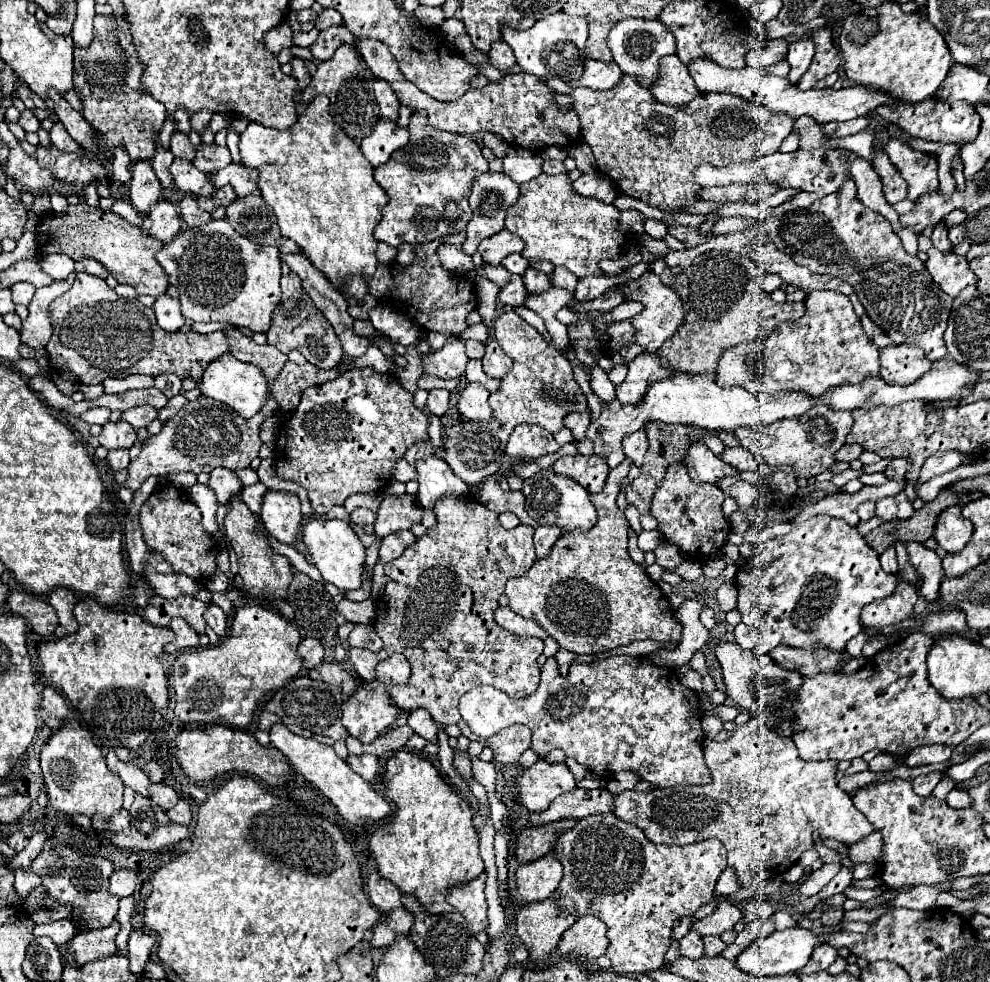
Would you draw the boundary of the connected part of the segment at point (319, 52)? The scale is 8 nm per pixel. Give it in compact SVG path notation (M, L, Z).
M333 26L333 28L327 28L327 30L319 32L319 38L311 46L311 52L313 52L315 60L329 60L341 44L349 44L357 50L353 34L345 26Z

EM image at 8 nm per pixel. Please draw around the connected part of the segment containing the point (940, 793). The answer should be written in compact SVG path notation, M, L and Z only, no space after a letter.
M945 778L945 780L941 780L941 782L935 786L935 790L933 790L933 796L935 796L937 800L939 800L939 798L941 798L941 800L945 800L945 796L947 796L947 794L949 794L953 788L955 788L955 782Z

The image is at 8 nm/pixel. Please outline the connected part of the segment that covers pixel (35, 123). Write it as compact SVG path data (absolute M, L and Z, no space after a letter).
M23 110L23 112L21 112L19 124L23 126L25 132L37 132L37 130L39 130L39 120L35 118L35 114L33 114L31 110Z

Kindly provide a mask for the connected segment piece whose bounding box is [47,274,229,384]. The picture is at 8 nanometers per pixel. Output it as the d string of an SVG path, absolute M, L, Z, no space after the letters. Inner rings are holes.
M77 274L69 292L53 300L51 304L51 324L53 336L47 344L49 362L59 372L71 372L83 384L101 384L105 378L127 378L129 374L149 374L159 376L171 372L181 380L195 380L199 382L203 370L215 358L229 352L229 342L225 332L211 332L211 334L197 334L197 332L165 332L159 328L155 320L155 312L143 306L139 300L121 298L113 288L107 286L103 278L91 274Z

